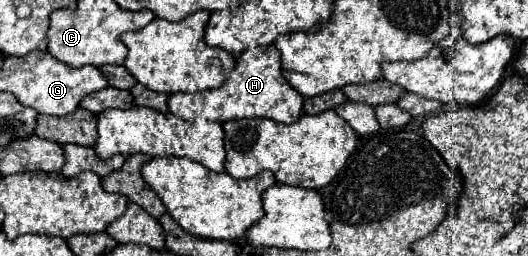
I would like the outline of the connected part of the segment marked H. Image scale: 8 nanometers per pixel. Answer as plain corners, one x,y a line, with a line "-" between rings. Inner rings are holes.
275,45
245,49
235,61
235,69
227,75
227,81
219,89
199,91
199,93
173,93
169,95
169,111
181,119
193,119
197,115
225,123
231,119
247,117
267,117
279,123
293,123
301,115
303,95
299,95
281,75
281,59

